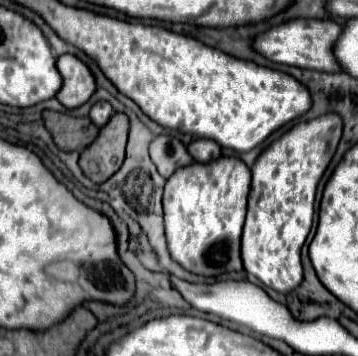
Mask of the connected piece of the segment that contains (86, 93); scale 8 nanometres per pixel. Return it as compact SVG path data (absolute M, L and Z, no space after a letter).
M64 54L56 60L56 68L62 76L62 88L58 90L56 98L66 108L82 106L96 90L96 82L88 66L72 54Z

